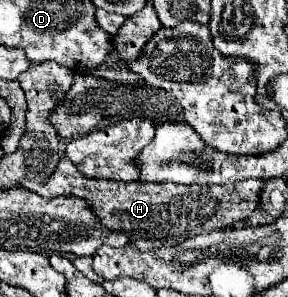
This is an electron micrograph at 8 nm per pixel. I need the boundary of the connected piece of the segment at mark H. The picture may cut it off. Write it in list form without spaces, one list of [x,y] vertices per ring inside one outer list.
[[[62,158],[56,166],[50,180],[44,184],[38,182],[22,182],[24,188],[30,188],[32,192],[38,192],[42,198],[56,198],[56,196],[76,196],[88,202],[88,206],[94,210],[98,220],[106,226],[106,230],[126,230],[130,234],[130,244],[136,246],[136,250],[148,252],[158,248],[170,248],[176,244],[182,244],[186,238],[196,236],[198,232],[210,232],[220,230],[224,226],[232,226],[238,220],[248,218],[258,208],[258,194],[262,194],[262,186],[266,186],[268,180],[244,180],[234,184],[222,184],[222,186],[200,186],[200,184],[174,184],[174,182],[160,182],[160,184],[142,184],[142,182],[102,182],[86,178],[68,158]]]

